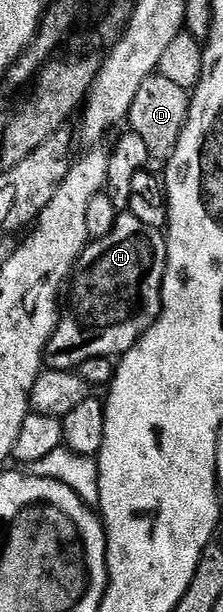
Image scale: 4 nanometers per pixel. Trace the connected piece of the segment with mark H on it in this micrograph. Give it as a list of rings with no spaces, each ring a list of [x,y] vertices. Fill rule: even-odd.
[[[128,211],[123,212],[116,227],[108,235],[91,240],[82,252],[81,268],[73,274],[68,285],[70,302],[67,305],[65,302],[61,310],[58,326],[46,348],[45,364],[51,369],[74,371],[84,363],[84,359],[117,358],[132,349],[162,313],[162,284],[167,263],[165,232],[156,227],[148,227],[148,223],[140,223],[140,219],[136,219]]]

